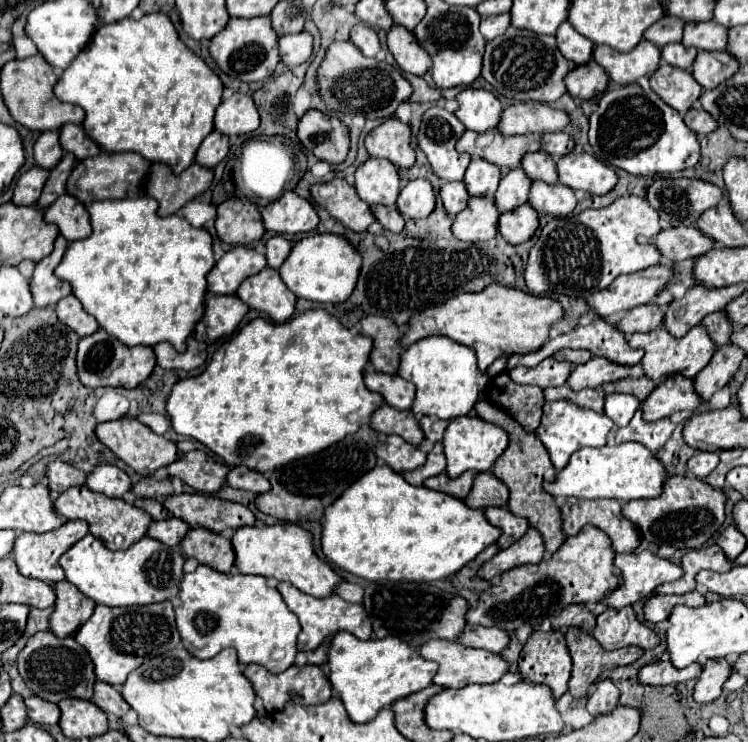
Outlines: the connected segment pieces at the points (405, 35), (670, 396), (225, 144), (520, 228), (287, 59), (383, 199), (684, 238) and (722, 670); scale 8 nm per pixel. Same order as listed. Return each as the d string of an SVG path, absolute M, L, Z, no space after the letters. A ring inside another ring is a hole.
M392 26L388 32L388 48L394 54L400 70L424 76L432 68L428 52L416 42L416 36L404 26Z
M676 374L668 382L658 384L652 394L642 402L642 418L654 422L674 412L694 412L700 406L700 396L694 392L694 382Z
M212 132L210 136L206 136L206 140L202 142L198 154L196 154L196 162L208 168L214 168L218 162L222 162L226 158L230 150L230 136L220 134L220 132Z
M522 204L512 212L504 212L500 216L500 234L506 242L522 244L526 242L538 228L538 214L532 206Z
M300 32L300 34L288 34L288 36L280 36L280 56L282 56L282 64L286 68L294 68L302 62L306 62L312 54L312 34L308 32Z
M368 158L358 170L356 170L356 192L358 196L372 204L392 206L396 204L398 192L400 192L400 176L398 168L388 160Z
M680 226L680 228L666 228L662 234L656 234L656 238L638 238L640 244L652 242L662 256L678 262L686 258L698 258L700 254L706 254L714 242L704 236L696 226Z
M724 658L708 660L702 666L702 674L696 680L694 700L698 704L710 704L710 702L714 702L720 696L722 684L726 682L726 678L730 674L732 674L732 666Z

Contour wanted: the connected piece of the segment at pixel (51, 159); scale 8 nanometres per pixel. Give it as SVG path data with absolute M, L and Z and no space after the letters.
M58 130L52 132L42 132L40 138L34 144L34 160L38 166L52 170L52 166L56 166L56 162L60 162L64 150L60 146L60 134Z

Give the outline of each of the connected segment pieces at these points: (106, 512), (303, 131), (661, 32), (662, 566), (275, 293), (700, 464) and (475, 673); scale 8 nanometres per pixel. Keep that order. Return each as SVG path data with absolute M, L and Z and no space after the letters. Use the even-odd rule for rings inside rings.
M76 486L76 488L68 488L66 492L62 492L58 496L58 500L54 502L54 510L64 520L84 520L84 522L88 522L88 532L94 538L98 538L100 542L104 542L104 546L108 550L130 548L130 544L134 544L134 542L138 542L146 536L146 530L152 522L152 518L144 510L126 504L122 498L108 498L104 494L96 494L96 492L88 490L86 486Z
M308 110L298 122L298 140L318 160L340 164L350 150L348 126L320 110Z
M664 16L662 20L658 20L654 26L650 26L644 32L644 38L654 42L658 48L662 48L662 46L666 46L670 42L680 42L684 26L686 26L686 22L680 22L680 18Z
M648 550L616 554L614 566L622 574L620 588L616 588L606 600L608 608L614 608L614 610L652 596L652 592L658 584L674 582L684 574L680 566L676 566L670 560L660 558Z
M268 266L252 278L246 278L238 288L238 296L244 304L266 312L276 322L286 322L296 306L296 294L280 280L278 270Z
M698 452L688 460L688 472L704 480L718 466L718 452Z
M430 640L420 646L420 654L424 660L434 660L438 664L438 672L434 676L434 684L444 688L462 688L466 684L492 684L502 678L504 672L508 672L508 662L504 662L498 654L492 654L488 650L474 650L466 648L458 642L450 640Z

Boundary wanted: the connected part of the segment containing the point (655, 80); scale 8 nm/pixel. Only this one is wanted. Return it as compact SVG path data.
M666 62L652 74L650 86L668 106L676 108L680 114L686 114L702 94L702 86L694 80L692 72L676 70L676 66L668 66Z

